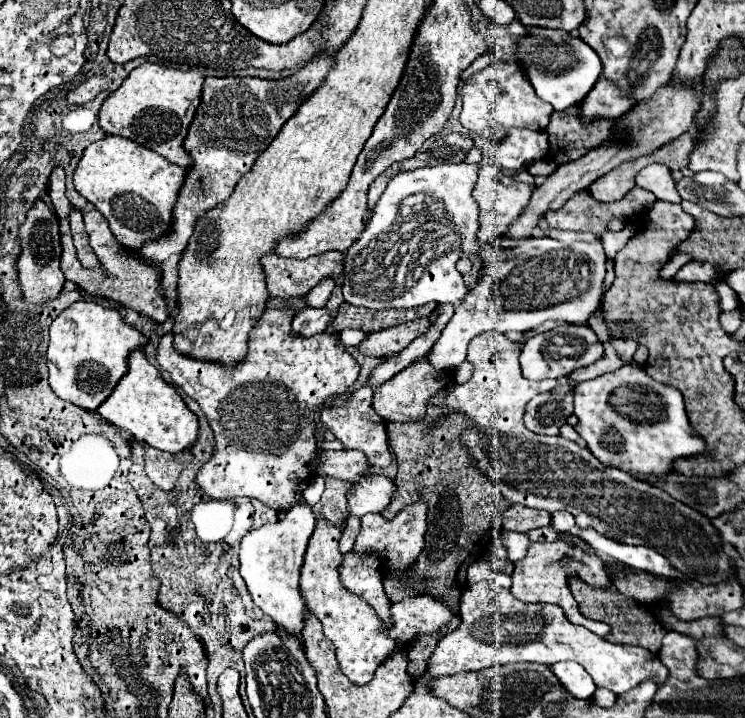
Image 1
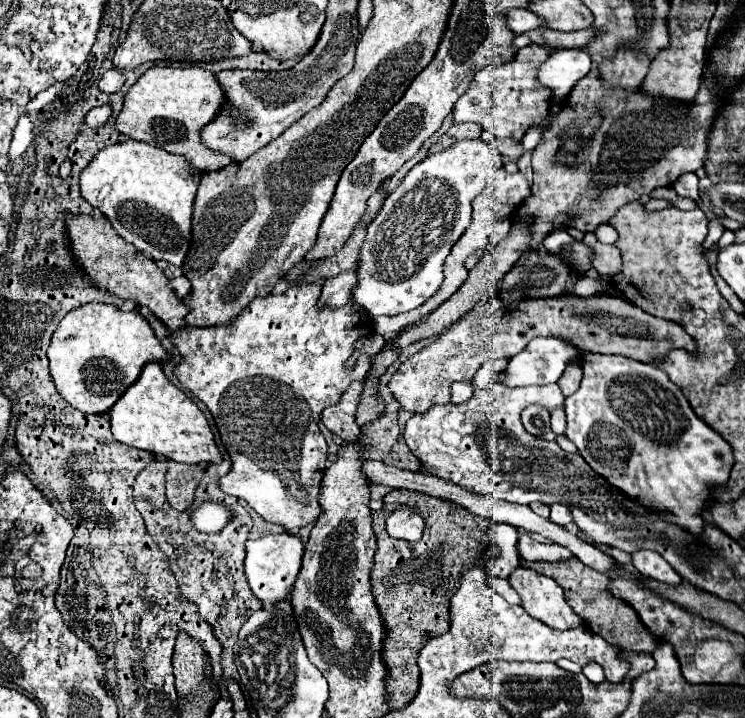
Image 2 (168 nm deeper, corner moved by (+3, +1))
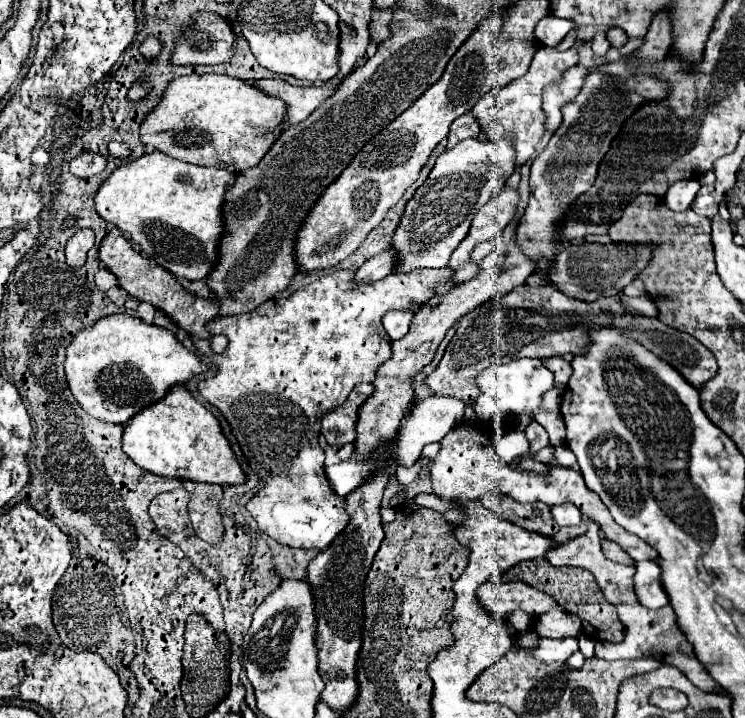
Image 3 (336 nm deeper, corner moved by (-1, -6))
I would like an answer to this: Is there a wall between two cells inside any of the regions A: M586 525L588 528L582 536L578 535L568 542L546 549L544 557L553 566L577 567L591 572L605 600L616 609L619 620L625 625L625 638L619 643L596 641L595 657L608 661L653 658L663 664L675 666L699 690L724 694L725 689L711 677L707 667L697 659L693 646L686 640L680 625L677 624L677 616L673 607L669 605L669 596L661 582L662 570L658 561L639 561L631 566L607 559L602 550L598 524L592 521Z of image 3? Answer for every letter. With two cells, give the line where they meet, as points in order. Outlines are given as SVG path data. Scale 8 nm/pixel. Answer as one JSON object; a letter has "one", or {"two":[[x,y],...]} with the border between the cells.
{"A":{"two":[[634,566],[633,585],[637,599],[650,608],[656,608],[668,603]]}}

